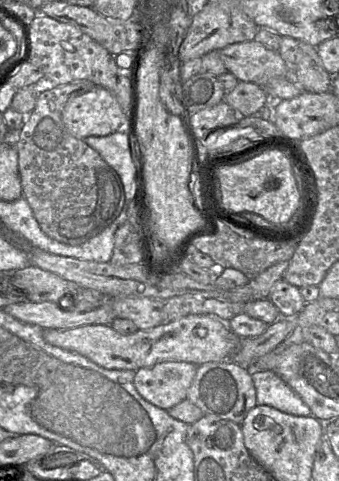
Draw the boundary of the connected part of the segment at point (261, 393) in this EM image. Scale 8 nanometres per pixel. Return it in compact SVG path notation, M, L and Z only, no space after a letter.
M251 371L258 405L268 405L294 416L313 416L311 409L274 371Z

